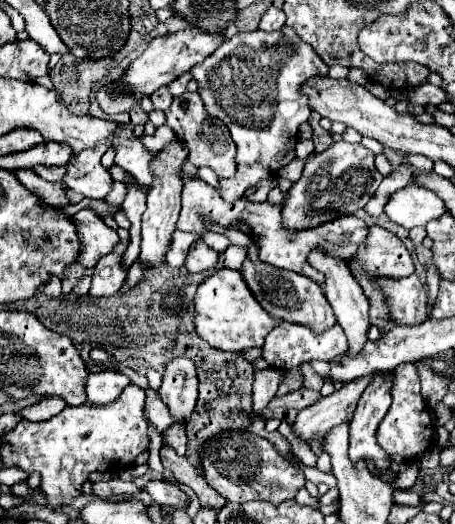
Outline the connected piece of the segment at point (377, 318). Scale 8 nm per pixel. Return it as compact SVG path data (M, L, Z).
M374 224L374 226L368 226L368 236L358 246L358 252L350 260L348 268L352 270L354 278L362 286L366 298L370 300L370 324L374 324L378 328L384 328L390 322L390 306L386 304L382 288L376 284L376 280L380 280L380 278L398 280L398 278L406 278L408 274L412 274L414 272L414 262L412 262L412 256L408 252L408 248L404 246L404 242L394 232Z

